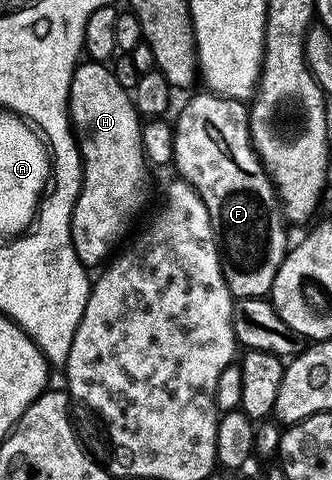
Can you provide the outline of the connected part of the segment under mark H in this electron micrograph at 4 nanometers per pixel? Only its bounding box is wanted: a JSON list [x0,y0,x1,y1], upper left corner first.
[67,59,147,266]

